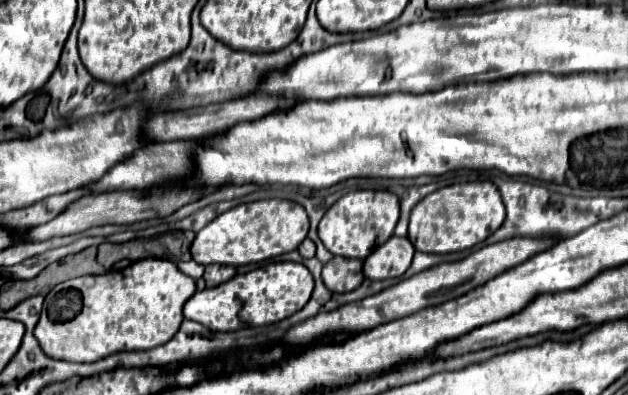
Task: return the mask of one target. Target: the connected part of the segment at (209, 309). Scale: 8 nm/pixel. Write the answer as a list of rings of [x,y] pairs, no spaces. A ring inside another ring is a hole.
[[[266,263],[266,269],[254,269],[236,275],[224,285],[196,291],[184,305],[184,317],[202,323],[212,331],[238,331],[244,327],[258,327],[282,321],[300,311],[314,289],[314,279],[302,263]]]

